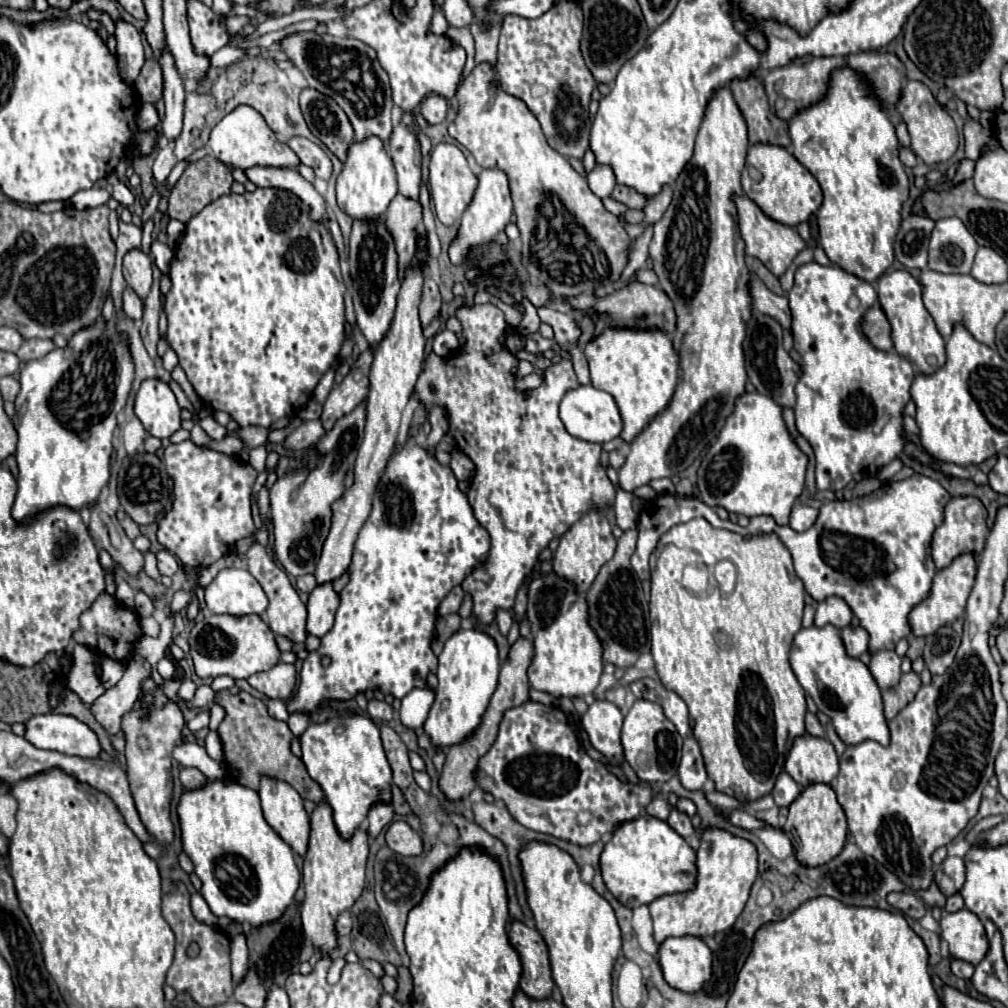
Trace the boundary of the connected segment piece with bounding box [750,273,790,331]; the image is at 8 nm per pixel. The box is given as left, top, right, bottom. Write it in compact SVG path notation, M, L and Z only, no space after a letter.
M752 273L752 281L750 281L750 295L752 295L754 309L762 311L764 315L770 315L786 331L790 331L790 305L788 305L786 297L778 297L772 291L768 291L766 285L754 273Z

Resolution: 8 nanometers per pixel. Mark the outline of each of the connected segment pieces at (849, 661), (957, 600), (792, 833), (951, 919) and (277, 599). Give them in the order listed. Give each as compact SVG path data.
M832 625L800 629L792 641L790 665L804 687L804 691L814 699L818 709L832 719L832 725L840 739L848 745L872 739L880 745L888 745L890 731L888 721L882 713L882 697L870 669L854 657L846 655L840 631Z
M962 553L958 555L946 569L940 569L934 577L934 583L932 583L932 591L928 595L928 599L924 599L920 605L916 605L912 611L910 611L910 627L912 627L912 633L918 635L918 637L926 637L926 635L932 635L936 629L940 629L942 625L948 625L948 623L954 623L958 617L964 615L964 609L966 609L966 599L970 595L970 589L974 585L974 577L976 577L976 567L978 567L978 561L976 561L976 555L974 553Z
M816 783L808 785L798 799L790 805L788 821L784 825L784 833L794 845L796 859L804 867L820 867L826 865L830 859L838 857L846 845L846 817L842 807L836 801L836 793L830 785Z
M966 909L942 915L940 937L948 943L952 959L962 959L970 965L978 965L988 951L988 939L980 919Z
M256 541L248 547L246 551L246 557L248 557L248 571L254 575L254 579L262 585L264 593L268 595L268 609L266 609L266 619L270 623L270 629L276 633L276 635L282 635L282 637L288 637L292 643L304 643L306 641L306 607L304 603L300 601L298 597L298 591L290 585L288 581L288 575L268 557L266 549Z

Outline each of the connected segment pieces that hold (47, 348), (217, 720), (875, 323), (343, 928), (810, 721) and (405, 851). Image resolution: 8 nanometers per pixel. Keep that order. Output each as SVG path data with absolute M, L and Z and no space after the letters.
M30 339L24 341L24 345L20 347L20 351L16 353L20 361L32 361L32 359L42 359L44 355L48 355L50 351L54 351L54 341L52 339Z
M214 703L214 705L210 707L210 729L212 729L212 731L216 731L224 717L226 717L224 707L222 707L222 705L218 705L218 703Z
M872 305L864 319L862 319L862 333L872 343L872 347L880 351L892 351L892 339L890 339L890 323L884 317L880 305Z
M348 911L340 913L340 917L338 917L338 921L336 921L336 931L338 931L338 935L348 935L348 933L352 931L352 925L354 925L352 915L350 915Z
M806 713L806 731L814 737L824 737L824 727L818 721L818 717L812 715L812 713Z
M394 821L386 831L386 843L398 855L414 857L422 853L422 839L406 821Z

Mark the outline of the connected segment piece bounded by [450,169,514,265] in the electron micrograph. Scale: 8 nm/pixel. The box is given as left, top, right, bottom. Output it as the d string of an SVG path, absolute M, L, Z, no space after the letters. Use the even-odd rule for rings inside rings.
M482 169L478 173L478 187L474 191L474 197L462 215L460 233L450 245L450 261L454 265L462 265L470 247L474 247L482 241L492 241L496 237L496 233L502 231L510 223L512 211L514 211L514 203L512 203L510 183L506 179L506 173L502 169Z

